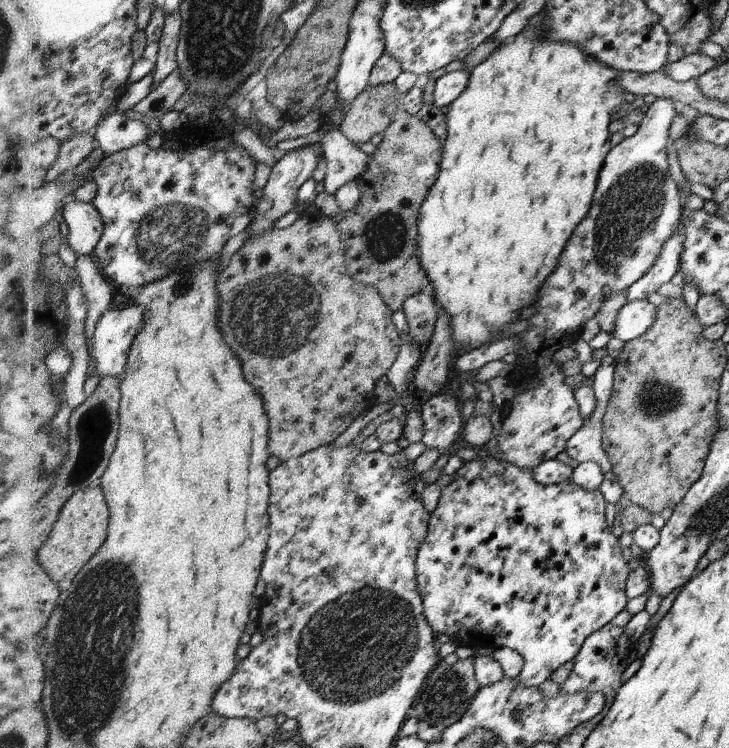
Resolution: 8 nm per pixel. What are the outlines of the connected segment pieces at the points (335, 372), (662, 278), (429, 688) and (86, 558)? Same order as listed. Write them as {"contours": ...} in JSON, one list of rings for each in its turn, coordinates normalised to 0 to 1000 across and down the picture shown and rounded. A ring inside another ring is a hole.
{"contours":[[[[428,278],[417,282],[399,302],[368,307],[359,316],[340,318],[332,332],[320,342],[317,353],[298,372],[302,390],[307,390],[307,401],[310,401],[307,441],[310,441],[313,457],[318,460],[318,465],[324,465],[324,471],[329,471],[335,489],[337,489],[340,508],[346,508],[346,513],[351,513],[357,519],[354,524],[362,531],[372,559],[373,610],[385,618],[417,610],[444,594],[458,591],[494,553],[503,549],[508,543],[516,543],[517,535],[510,535],[513,516],[540,487],[550,459],[543,436],[538,430],[538,413],[524,404],[519,386],[490,376],[487,370],[481,369],[481,365],[476,364],[475,337],[465,301],[454,290],[436,287],[438,283]]],[[[933,294],[927,313],[915,322],[893,361],[861,384],[860,404],[888,400],[892,393],[900,392],[908,380],[919,377],[931,362],[936,334],[938,334],[938,299]]],[[[652,876],[628,881],[620,889],[610,886],[598,889],[597,896],[587,904],[580,924],[576,925],[576,933],[571,936],[571,944],[564,947],[562,957],[573,960],[576,965],[587,965],[590,972],[601,971],[606,976],[628,965],[660,918],[652,905],[650,885],[647,885],[650,878]]],[[[136,647],[104,658],[96,671],[88,676],[82,695],[74,705],[64,726],[55,735],[55,749],[66,767],[86,786],[104,775],[115,762],[118,754],[123,754],[137,733],[147,726],[151,710],[151,675],[143,651]]]]}

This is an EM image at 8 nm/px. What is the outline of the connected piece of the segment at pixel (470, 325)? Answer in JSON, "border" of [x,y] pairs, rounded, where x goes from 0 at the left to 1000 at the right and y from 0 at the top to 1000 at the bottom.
{"border":[[[746,15],[737,17],[720,37],[702,51],[689,56],[675,75],[669,75],[663,84],[656,86],[645,98],[645,110],[636,118],[636,123],[616,139],[612,150],[612,174],[615,182],[608,189],[606,217],[604,217],[604,241],[597,241],[598,251],[593,251],[593,262],[587,262],[587,273],[582,273],[582,283],[575,283],[576,293],[576,356],[590,372],[590,386],[598,402],[606,408],[605,414],[612,417],[617,428],[617,444],[628,472],[653,468],[664,460],[675,460],[689,453],[691,439],[702,430],[713,428],[713,414],[730,409],[738,398],[738,390],[743,380],[752,374],[752,369],[763,361],[768,350],[768,340],[779,321],[790,307],[790,299],[800,297],[811,282],[812,263],[818,257],[818,245],[822,243],[823,229],[837,198],[837,160],[845,147],[853,144],[856,136],[856,119],[845,111],[849,94],[842,94],[831,86],[826,86],[818,78],[798,70],[793,61],[782,56],[754,56],[746,48],[741,48],[746,27]]]}

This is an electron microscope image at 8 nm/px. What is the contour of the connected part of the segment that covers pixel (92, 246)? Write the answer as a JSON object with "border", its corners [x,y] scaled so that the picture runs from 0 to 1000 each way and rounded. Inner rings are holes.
{"border":[[[102,265],[89,275],[85,290],[95,306],[93,337],[126,341],[136,330],[145,305],[137,279],[129,271]]]}

